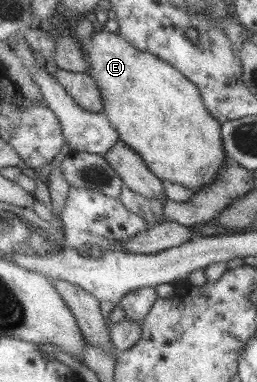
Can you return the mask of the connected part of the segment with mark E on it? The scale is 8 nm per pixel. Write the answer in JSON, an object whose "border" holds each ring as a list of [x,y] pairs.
{"border":[[[96,27],[86,38],[76,34],[72,38],[77,39],[83,51],[83,57],[87,59],[87,74],[93,77],[99,89],[99,97],[103,102],[101,111],[109,124],[119,133],[119,140],[105,154],[102,154],[102,157],[124,186],[143,199],[159,201],[162,204],[166,198],[163,180],[180,184],[192,193],[213,183],[215,174],[219,172],[219,168],[223,166],[228,156],[221,145],[219,121],[207,113],[201,101],[199,89],[173,66],[159,60],[156,55],[137,50],[117,33]]]}

